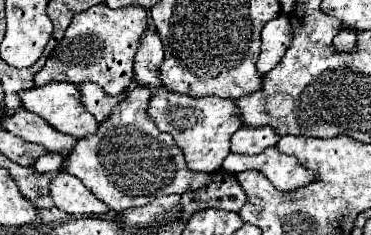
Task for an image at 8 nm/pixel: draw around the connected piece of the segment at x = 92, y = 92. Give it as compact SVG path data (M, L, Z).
M85 83L85 85L79 85L81 89L81 101L85 105L85 109L97 119L97 121L105 121L113 107L117 105L117 101L125 99L125 93L117 95L117 97L109 97L99 85L95 83Z

